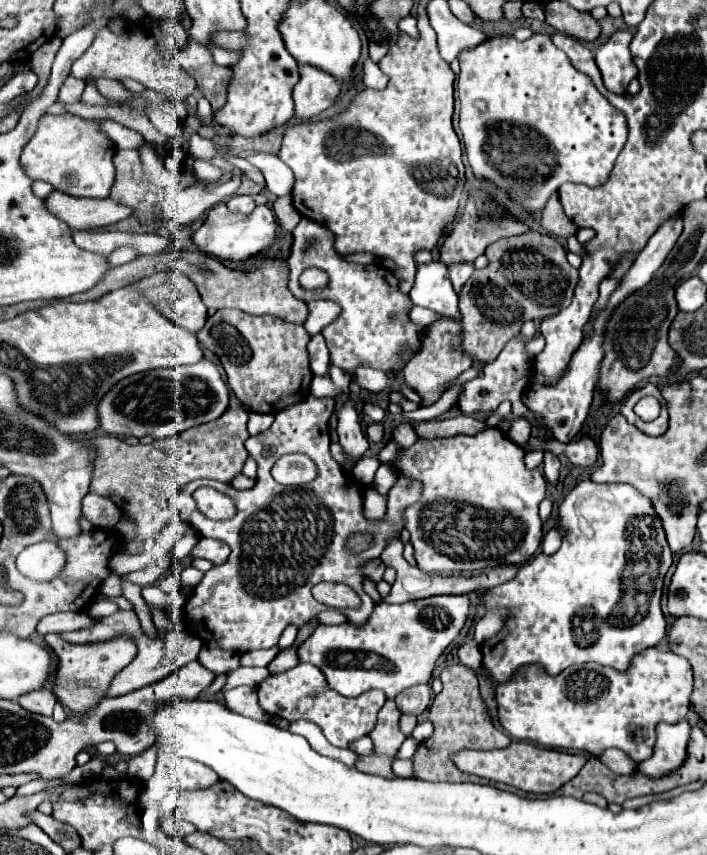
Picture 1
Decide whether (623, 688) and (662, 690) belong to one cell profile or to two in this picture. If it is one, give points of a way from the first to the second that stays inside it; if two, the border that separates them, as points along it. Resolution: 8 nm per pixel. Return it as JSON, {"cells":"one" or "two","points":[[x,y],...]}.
{"cells":"one","points":[[643,693]]}

